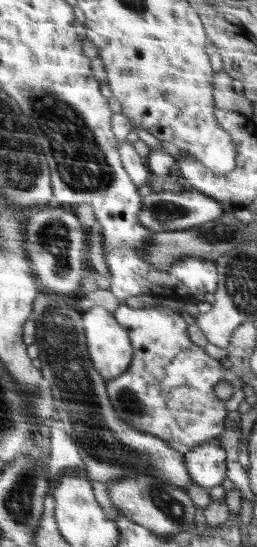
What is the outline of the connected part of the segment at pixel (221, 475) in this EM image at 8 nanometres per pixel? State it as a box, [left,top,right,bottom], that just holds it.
[183,443,226,488]

